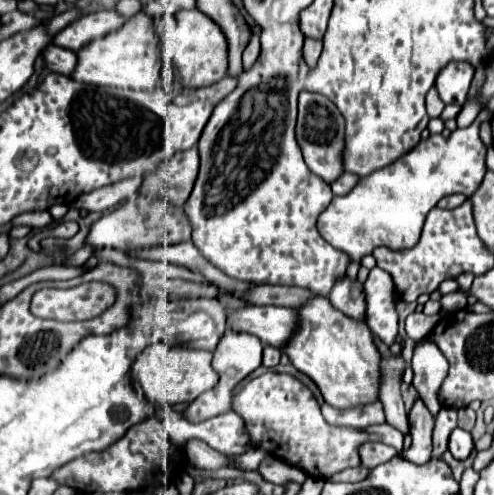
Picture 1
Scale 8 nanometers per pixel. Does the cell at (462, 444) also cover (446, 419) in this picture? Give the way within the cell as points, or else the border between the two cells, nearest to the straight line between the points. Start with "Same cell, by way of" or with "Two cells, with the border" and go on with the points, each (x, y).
Two cells, with the border (449, 450), (450, 435), (452, 434), (452, 431), (454, 431), (454, 429), (456, 429), (456, 427), (458, 426)

